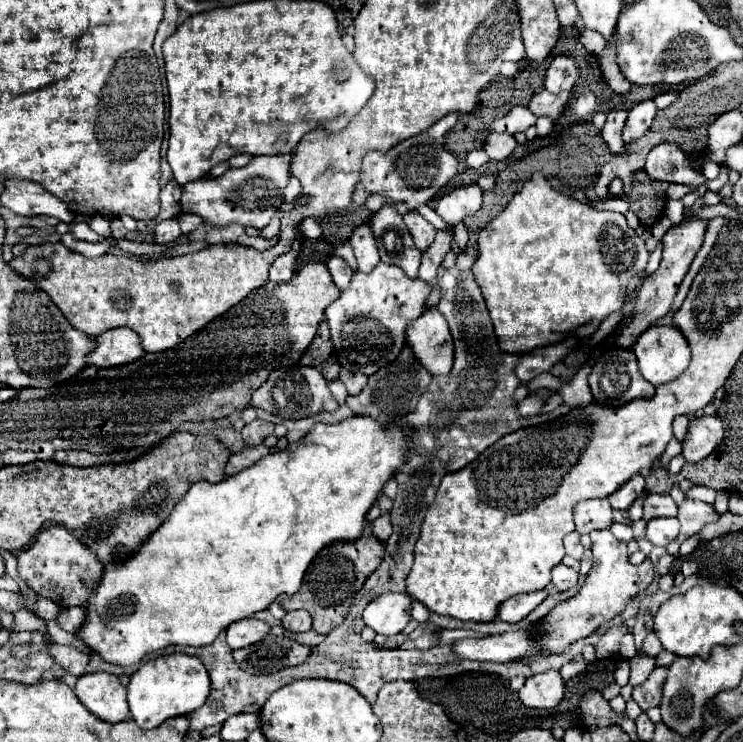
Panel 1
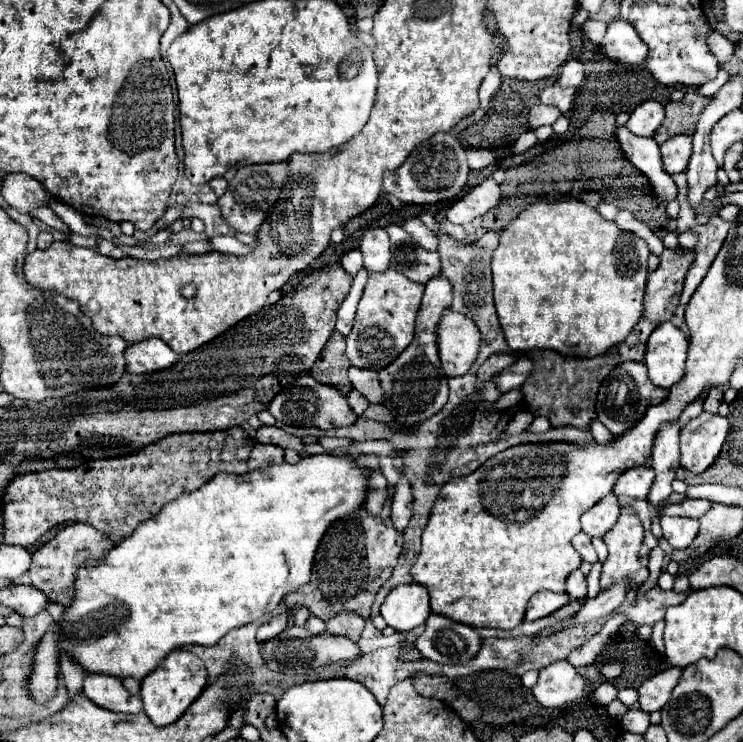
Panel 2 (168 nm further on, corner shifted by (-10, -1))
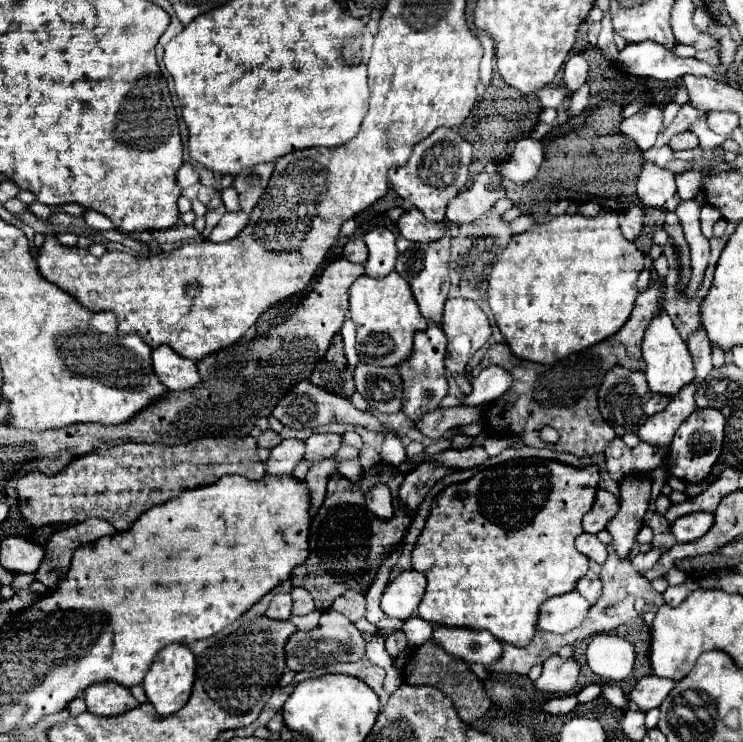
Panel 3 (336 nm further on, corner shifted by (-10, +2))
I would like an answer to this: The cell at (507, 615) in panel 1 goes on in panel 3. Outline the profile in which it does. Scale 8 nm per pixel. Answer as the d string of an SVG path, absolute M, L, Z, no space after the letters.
M576 591L548 597L540 607L536 627L552 633L566 633L584 621L588 609L590 603L584 601Z

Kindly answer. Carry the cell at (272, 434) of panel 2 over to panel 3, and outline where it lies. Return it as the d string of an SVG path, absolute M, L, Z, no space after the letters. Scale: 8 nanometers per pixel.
M266 429L266 431L262 431L262 435L258 437L258 445L260 447L266 447L266 449L270 449L272 445L278 445L282 441L282 437L280 437L280 433L276 433L274 429Z

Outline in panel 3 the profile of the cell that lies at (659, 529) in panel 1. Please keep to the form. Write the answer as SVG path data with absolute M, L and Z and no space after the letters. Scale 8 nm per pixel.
M692 513L678 517L670 525L670 531L678 543L688 543L702 537L710 529L710 525L712 525L712 513Z

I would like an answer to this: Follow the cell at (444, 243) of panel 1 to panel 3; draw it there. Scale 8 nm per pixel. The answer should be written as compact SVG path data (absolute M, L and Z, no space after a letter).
M428 319L428 327L414 335L414 349L412 355L398 363L396 369L402 377L402 411L410 421L412 417L418 417L418 413L430 413L440 407L440 401L448 393L448 381L446 381L446 369L444 369L444 357L446 357L446 337L442 331L442 325Z

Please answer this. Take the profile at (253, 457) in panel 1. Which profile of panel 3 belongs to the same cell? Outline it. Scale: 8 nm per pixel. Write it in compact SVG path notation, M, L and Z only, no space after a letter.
M286 439L270 449L268 461L264 463L268 475L290 475L296 463L304 457L304 441Z

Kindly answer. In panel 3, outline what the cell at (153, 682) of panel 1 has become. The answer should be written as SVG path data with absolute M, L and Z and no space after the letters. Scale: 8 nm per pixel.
M180 643L168 645L158 653L156 661L150 665L150 671L146 673L146 677L142 681L146 697L154 705L158 715L164 715L164 717L172 715L188 703L192 683L194 683L194 675L196 675L196 659L186 645L180 645Z

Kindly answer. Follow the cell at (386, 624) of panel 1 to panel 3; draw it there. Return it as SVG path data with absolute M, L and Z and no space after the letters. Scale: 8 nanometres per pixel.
M414 569L404 571L384 589L380 607L388 617L406 621L418 611L418 605L424 597L424 589L426 589L426 577L422 573Z

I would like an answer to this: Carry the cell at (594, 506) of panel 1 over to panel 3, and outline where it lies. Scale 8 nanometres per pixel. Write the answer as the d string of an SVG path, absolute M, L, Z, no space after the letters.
M600 489L596 493L596 501L594 501L592 509L582 517L584 531L586 533L598 533L616 515L616 511L618 511L618 499L610 491Z

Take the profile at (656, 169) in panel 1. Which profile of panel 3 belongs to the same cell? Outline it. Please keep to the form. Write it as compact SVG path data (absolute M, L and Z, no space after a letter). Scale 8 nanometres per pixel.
M686 131L686 133L678 133L670 139L670 149L672 151L688 151L688 149L694 149L698 147L698 137L692 133L692 131Z

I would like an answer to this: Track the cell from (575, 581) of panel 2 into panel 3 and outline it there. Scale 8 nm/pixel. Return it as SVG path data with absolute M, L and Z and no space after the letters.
M588 571L582 579L576 581L576 591L578 591L588 603L596 603L596 599L600 597L600 591L602 591L600 577L598 577L594 571Z

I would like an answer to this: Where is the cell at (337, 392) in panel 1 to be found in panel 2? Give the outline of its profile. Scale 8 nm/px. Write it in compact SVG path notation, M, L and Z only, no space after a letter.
M350 390L346 398L348 398L350 408L352 408L352 410L354 410L358 416L362 416L362 412L364 412L364 410L370 406L370 404L368 404L368 400L366 400L366 398L364 398L364 396L362 396L358 390Z

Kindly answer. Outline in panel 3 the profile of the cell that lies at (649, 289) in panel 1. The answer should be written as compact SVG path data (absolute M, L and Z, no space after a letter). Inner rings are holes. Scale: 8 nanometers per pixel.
M662 277L650 279L650 285L636 297L632 317L616 335L600 341L598 345L592 345L590 349L584 349L558 363L552 363L552 365L542 365L542 363L514 357L506 343L492 345L486 351L486 355L482 357L482 361L472 369L472 375L476 377L484 367L498 365L512 373L514 383L508 389L508 393L504 393L504 397L490 403L490 407L484 415L484 421L486 421L484 429L490 433L494 431L498 435L522 433L524 443L530 447L548 447L554 451L568 451L578 457L604 451L608 441L612 441L612 437L616 437L616 435L612 433L612 427L600 417L600 413L596 409L596 393L598 393L600 381L614 363L620 363L628 369L644 369L640 341L642 341L644 331L648 329L648 323L652 321L652 317L658 315L658 311L662 309L664 295L666 295L664 279ZM546 425L550 425L558 431L558 435L560 435L558 443L550 445L540 439L540 429Z

